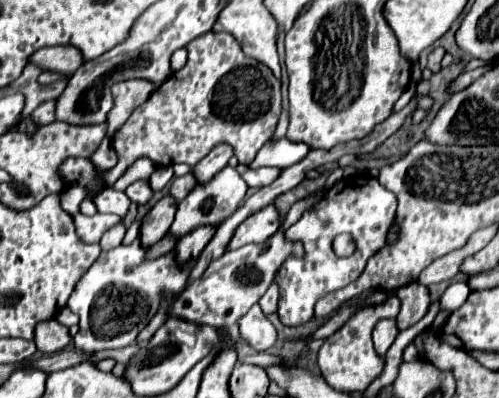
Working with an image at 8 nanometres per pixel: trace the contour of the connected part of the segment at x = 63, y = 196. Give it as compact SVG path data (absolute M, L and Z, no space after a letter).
M74 185L74 187L66 187L62 193L60 193L60 203L62 203L62 209L70 215L76 215L76 211L80 211L80 203L82 199L86 197L86 189L80 187L80 185Z

